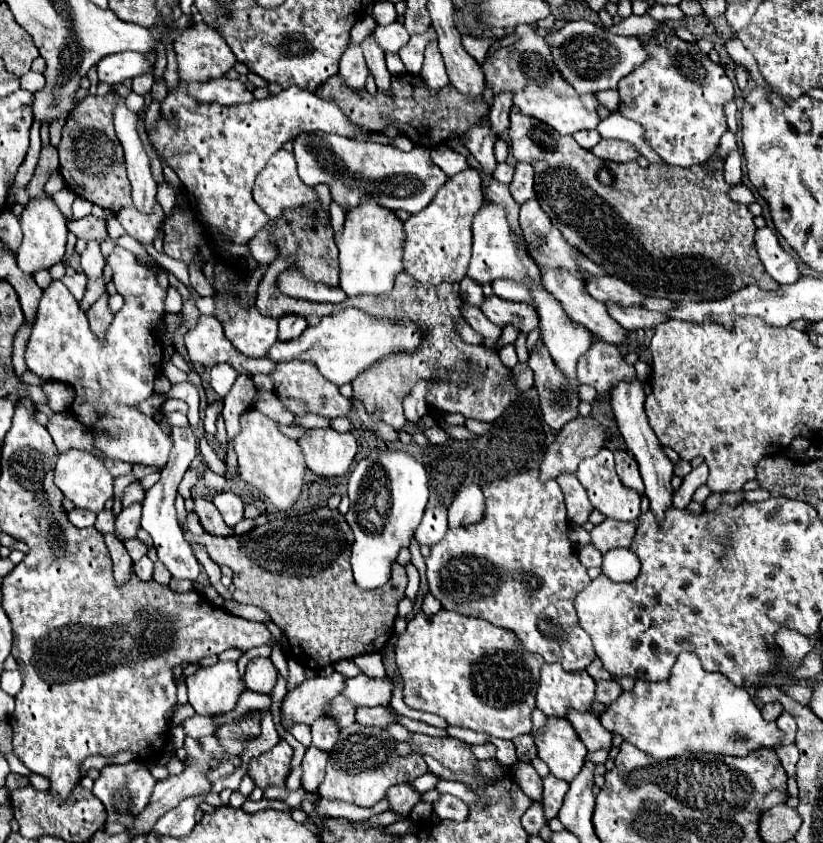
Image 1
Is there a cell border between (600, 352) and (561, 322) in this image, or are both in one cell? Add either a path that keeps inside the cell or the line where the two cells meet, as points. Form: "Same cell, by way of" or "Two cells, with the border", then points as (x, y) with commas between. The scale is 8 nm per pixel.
Two cells, with the border (582, 384), (578, 378), (578, 362), (589, 352), (589, 348), (596, 343), (596, 338)

